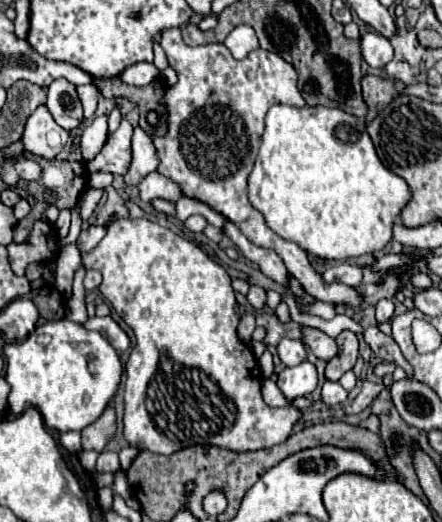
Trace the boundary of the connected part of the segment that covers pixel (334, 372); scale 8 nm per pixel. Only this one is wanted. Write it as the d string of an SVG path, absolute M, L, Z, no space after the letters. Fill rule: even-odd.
M350 330L340 332L340 336L336 336L336 344L338 354L326 366L326 378L332 382L338 382L344 372L352 370L358 358L358 338L354 332Z

